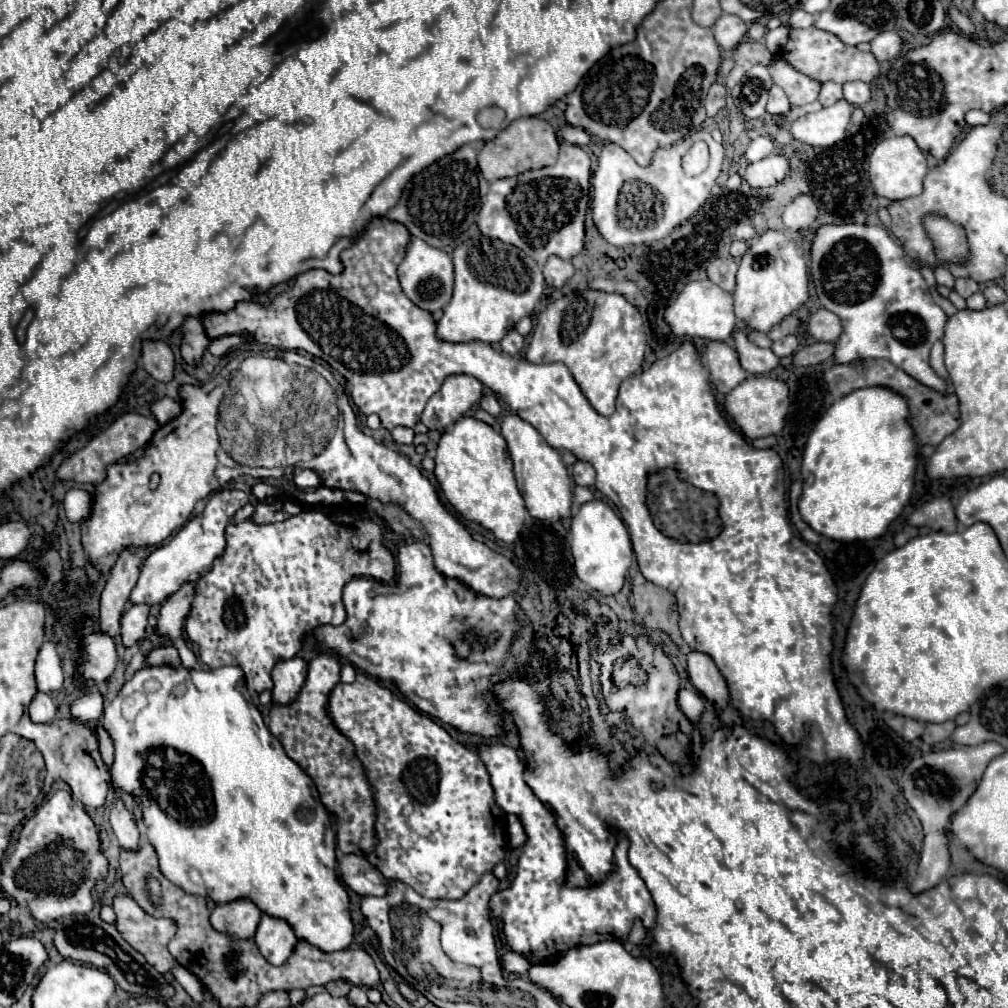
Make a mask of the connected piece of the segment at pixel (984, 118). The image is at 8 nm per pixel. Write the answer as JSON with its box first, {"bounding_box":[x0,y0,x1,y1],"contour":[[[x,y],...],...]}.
{"bounding_box":[966,110,990,126],"contour":[[[982,110],[966,112],[966,124],[968,126],[980,126],[980,124],[988,124],[988,122],[990,122],[990,114],[986,114]]]}

